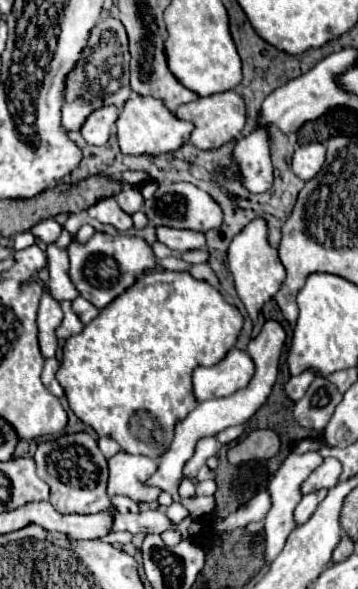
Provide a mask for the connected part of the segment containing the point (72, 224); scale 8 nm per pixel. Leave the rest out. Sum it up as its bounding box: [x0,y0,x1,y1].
[65,212,89,236]

